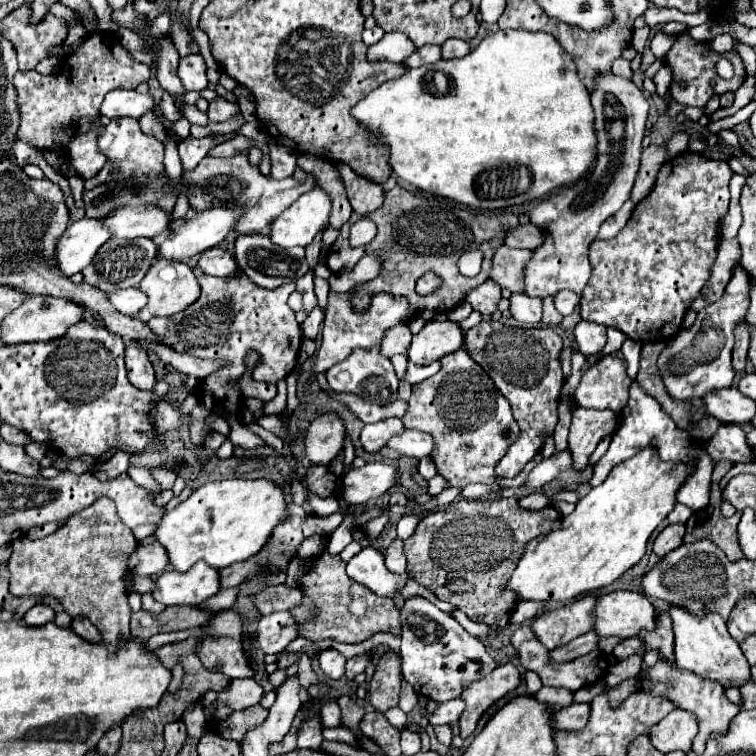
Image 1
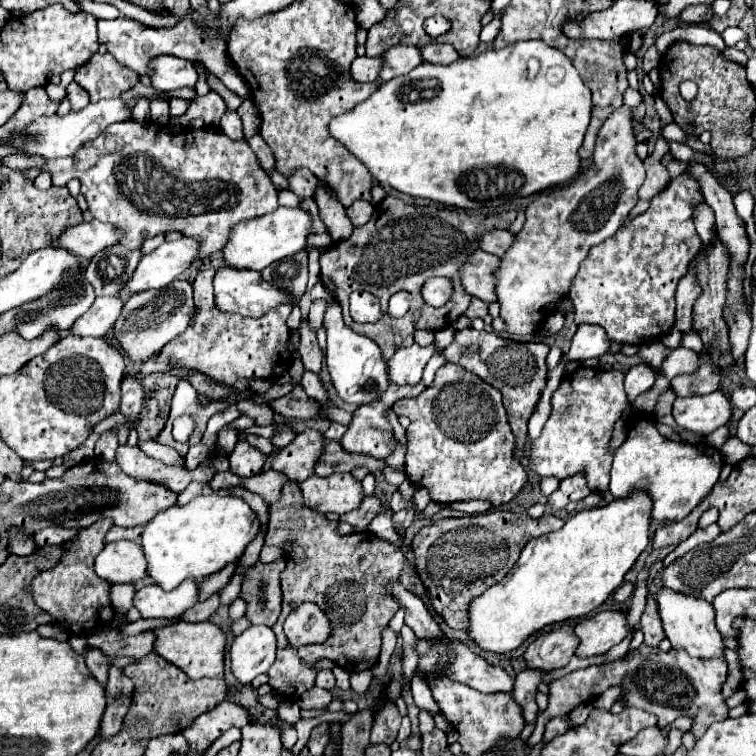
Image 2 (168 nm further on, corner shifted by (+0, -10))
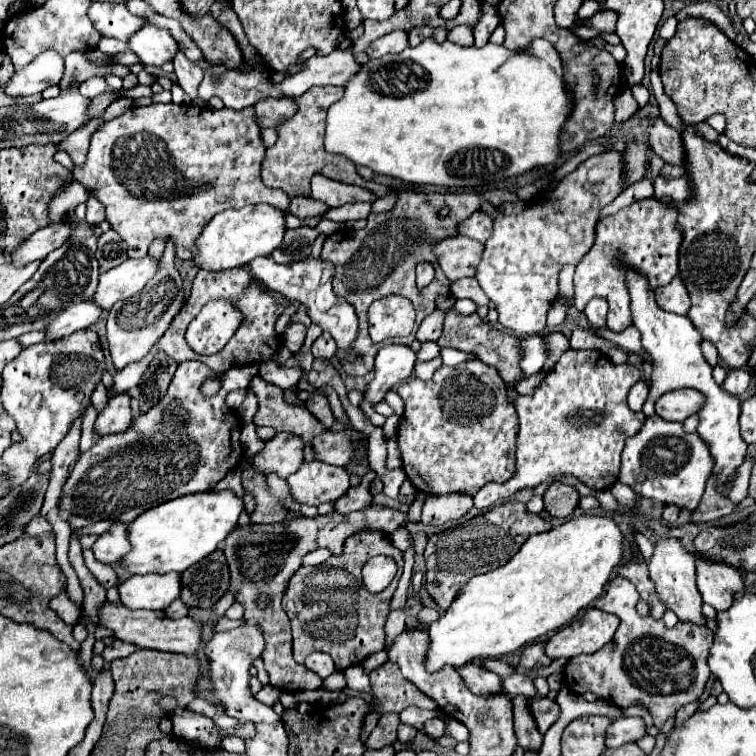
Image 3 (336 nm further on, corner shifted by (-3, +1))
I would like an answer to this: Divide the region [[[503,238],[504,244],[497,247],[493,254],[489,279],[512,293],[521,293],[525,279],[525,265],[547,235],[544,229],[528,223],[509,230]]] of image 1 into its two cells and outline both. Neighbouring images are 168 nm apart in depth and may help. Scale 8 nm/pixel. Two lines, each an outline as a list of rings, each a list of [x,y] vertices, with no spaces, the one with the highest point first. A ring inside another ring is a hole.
[[[528,223],[519,225],[503,236],[504,245],[509,248],[527,249],[534,251],[547,238],[546,232],[540,227]]]
[[[504,244],[497,247],[493,254],[489,279],[512,293],[521,293],[525,279],[525,265],[532,255],[533,251],[527,249],[509,248]]]

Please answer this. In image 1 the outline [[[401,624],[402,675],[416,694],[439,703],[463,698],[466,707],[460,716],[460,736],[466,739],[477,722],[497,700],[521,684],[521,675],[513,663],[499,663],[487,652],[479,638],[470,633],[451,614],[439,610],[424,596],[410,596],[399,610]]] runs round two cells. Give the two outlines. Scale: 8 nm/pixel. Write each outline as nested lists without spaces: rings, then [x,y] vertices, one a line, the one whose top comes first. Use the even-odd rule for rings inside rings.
[[[410,596],[399,610],[401,624],[402,675],[416,694],[439,703],[459,698],[472,682],[492,673],[499,662],[487,652],[479,638],[470,633],[451,614],[439,610],[424,596]]]
[[[501,663],[492,673],[472,682],[462,692],[466,707],[460,716],[460,736],[466,739],[475,731],[477,722],[497,700],[521,684],[521,675],[513,663]]]

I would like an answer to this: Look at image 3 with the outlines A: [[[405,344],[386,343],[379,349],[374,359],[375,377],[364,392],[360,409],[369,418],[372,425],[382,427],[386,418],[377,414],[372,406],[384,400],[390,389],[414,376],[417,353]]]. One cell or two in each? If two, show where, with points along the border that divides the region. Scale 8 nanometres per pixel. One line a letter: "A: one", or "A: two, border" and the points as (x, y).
A: one

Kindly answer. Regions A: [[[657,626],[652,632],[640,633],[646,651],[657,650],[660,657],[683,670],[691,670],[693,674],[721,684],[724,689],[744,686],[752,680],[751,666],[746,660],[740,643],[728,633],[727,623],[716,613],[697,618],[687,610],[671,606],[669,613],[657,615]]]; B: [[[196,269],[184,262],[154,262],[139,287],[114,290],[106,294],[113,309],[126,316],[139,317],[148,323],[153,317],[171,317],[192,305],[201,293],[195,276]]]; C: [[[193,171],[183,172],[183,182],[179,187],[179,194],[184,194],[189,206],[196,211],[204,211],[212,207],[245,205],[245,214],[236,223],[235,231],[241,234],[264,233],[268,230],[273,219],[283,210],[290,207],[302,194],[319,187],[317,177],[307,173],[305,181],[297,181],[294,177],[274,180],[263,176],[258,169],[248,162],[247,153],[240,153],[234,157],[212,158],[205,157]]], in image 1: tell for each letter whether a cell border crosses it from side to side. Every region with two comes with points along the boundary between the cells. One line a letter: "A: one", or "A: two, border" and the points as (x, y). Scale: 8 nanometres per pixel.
A: two, border (669, 613), (674, 637), (674, 663)
B: two, border (138, 287), (147, 297), (147, 301), (138, 313), (139, 316)
C: one

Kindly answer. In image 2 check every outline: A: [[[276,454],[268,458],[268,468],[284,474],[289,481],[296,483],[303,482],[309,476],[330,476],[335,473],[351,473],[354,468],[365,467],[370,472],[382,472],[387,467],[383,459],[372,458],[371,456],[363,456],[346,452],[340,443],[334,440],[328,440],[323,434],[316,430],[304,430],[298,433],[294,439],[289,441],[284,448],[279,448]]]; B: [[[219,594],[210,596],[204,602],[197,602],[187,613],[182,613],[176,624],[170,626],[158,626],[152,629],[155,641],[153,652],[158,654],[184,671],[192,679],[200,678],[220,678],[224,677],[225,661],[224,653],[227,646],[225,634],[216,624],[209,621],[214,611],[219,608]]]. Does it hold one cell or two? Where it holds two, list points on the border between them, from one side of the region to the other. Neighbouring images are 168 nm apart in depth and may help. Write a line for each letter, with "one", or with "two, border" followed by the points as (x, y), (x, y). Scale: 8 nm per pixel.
A: two, border (323, 437), (322, 451), (313, 467), (315, 472)
B: two, border (208, 620), (193, 622), (179, 621)

